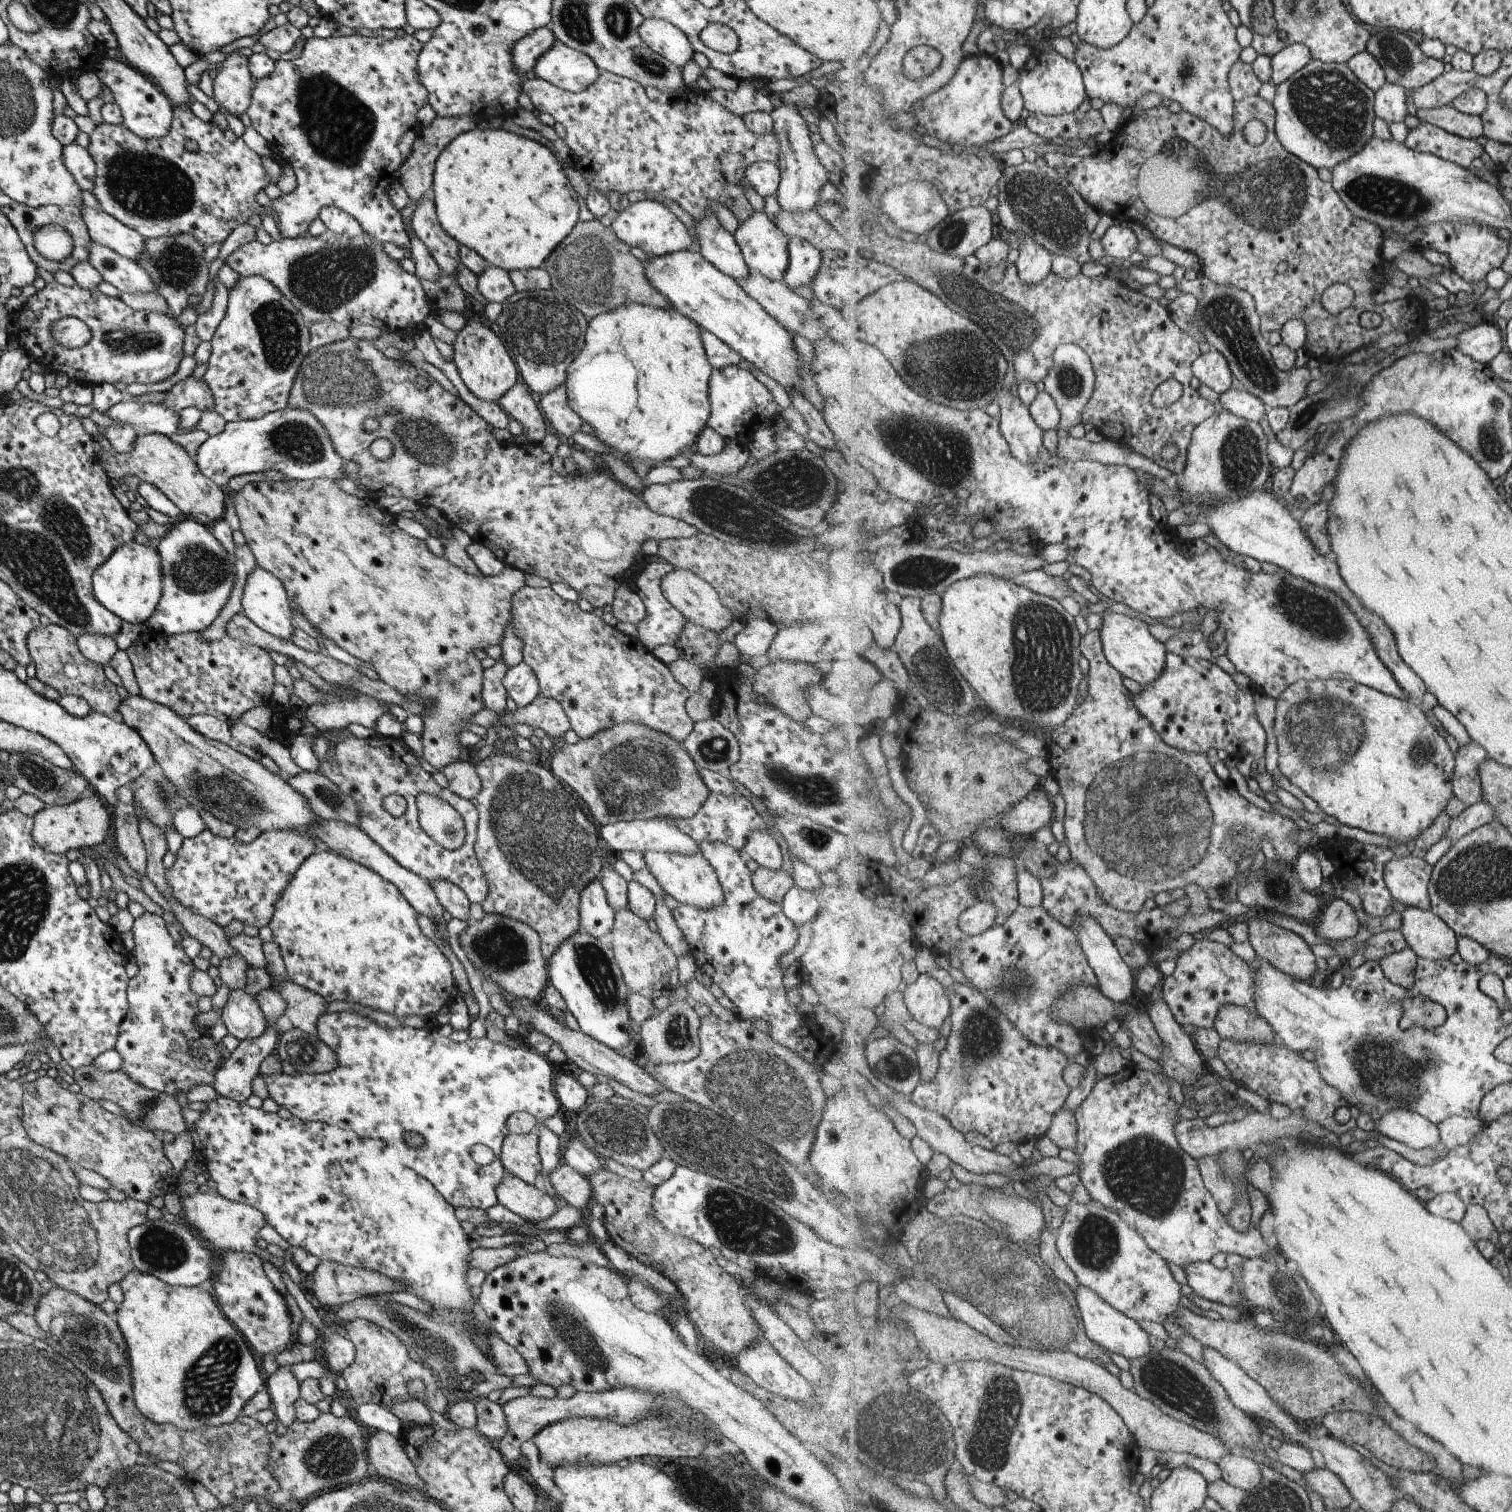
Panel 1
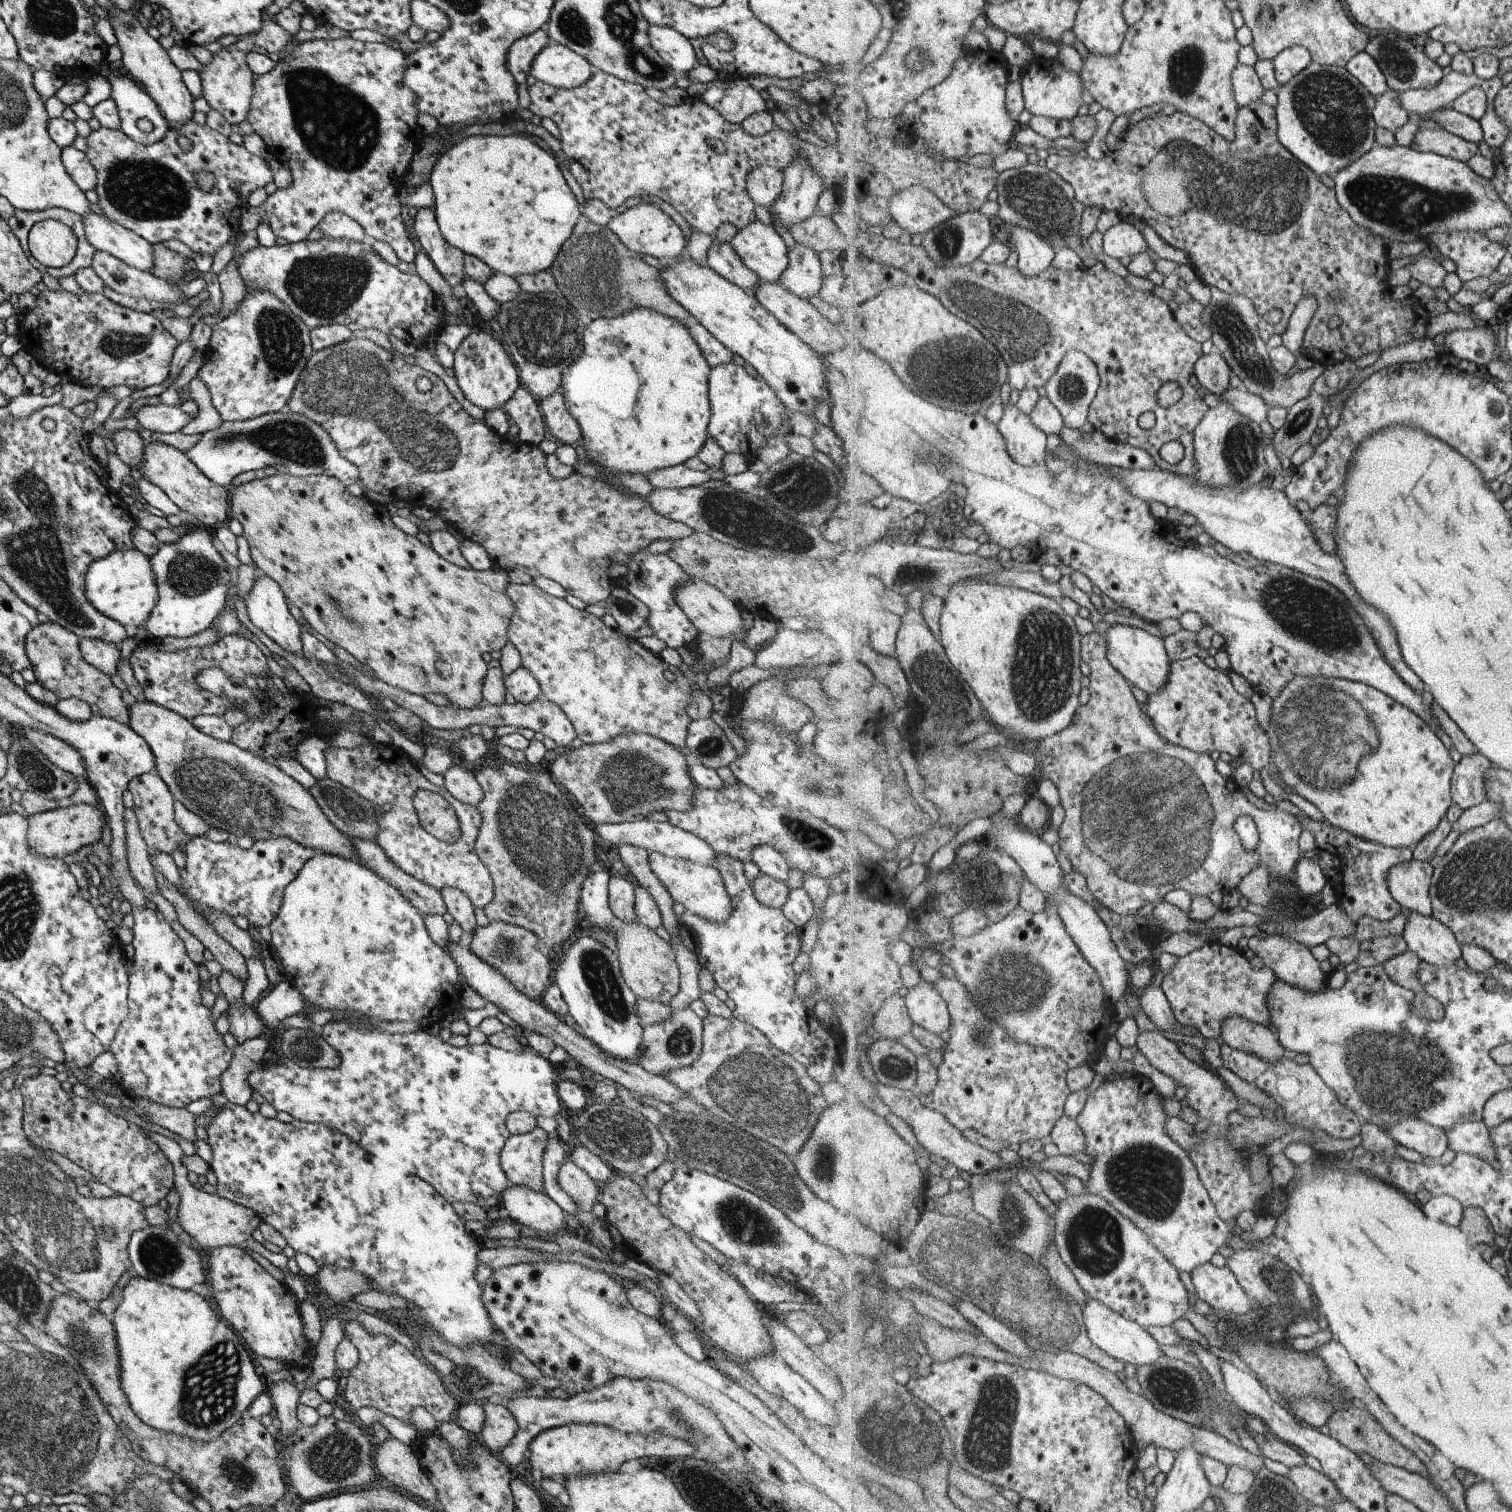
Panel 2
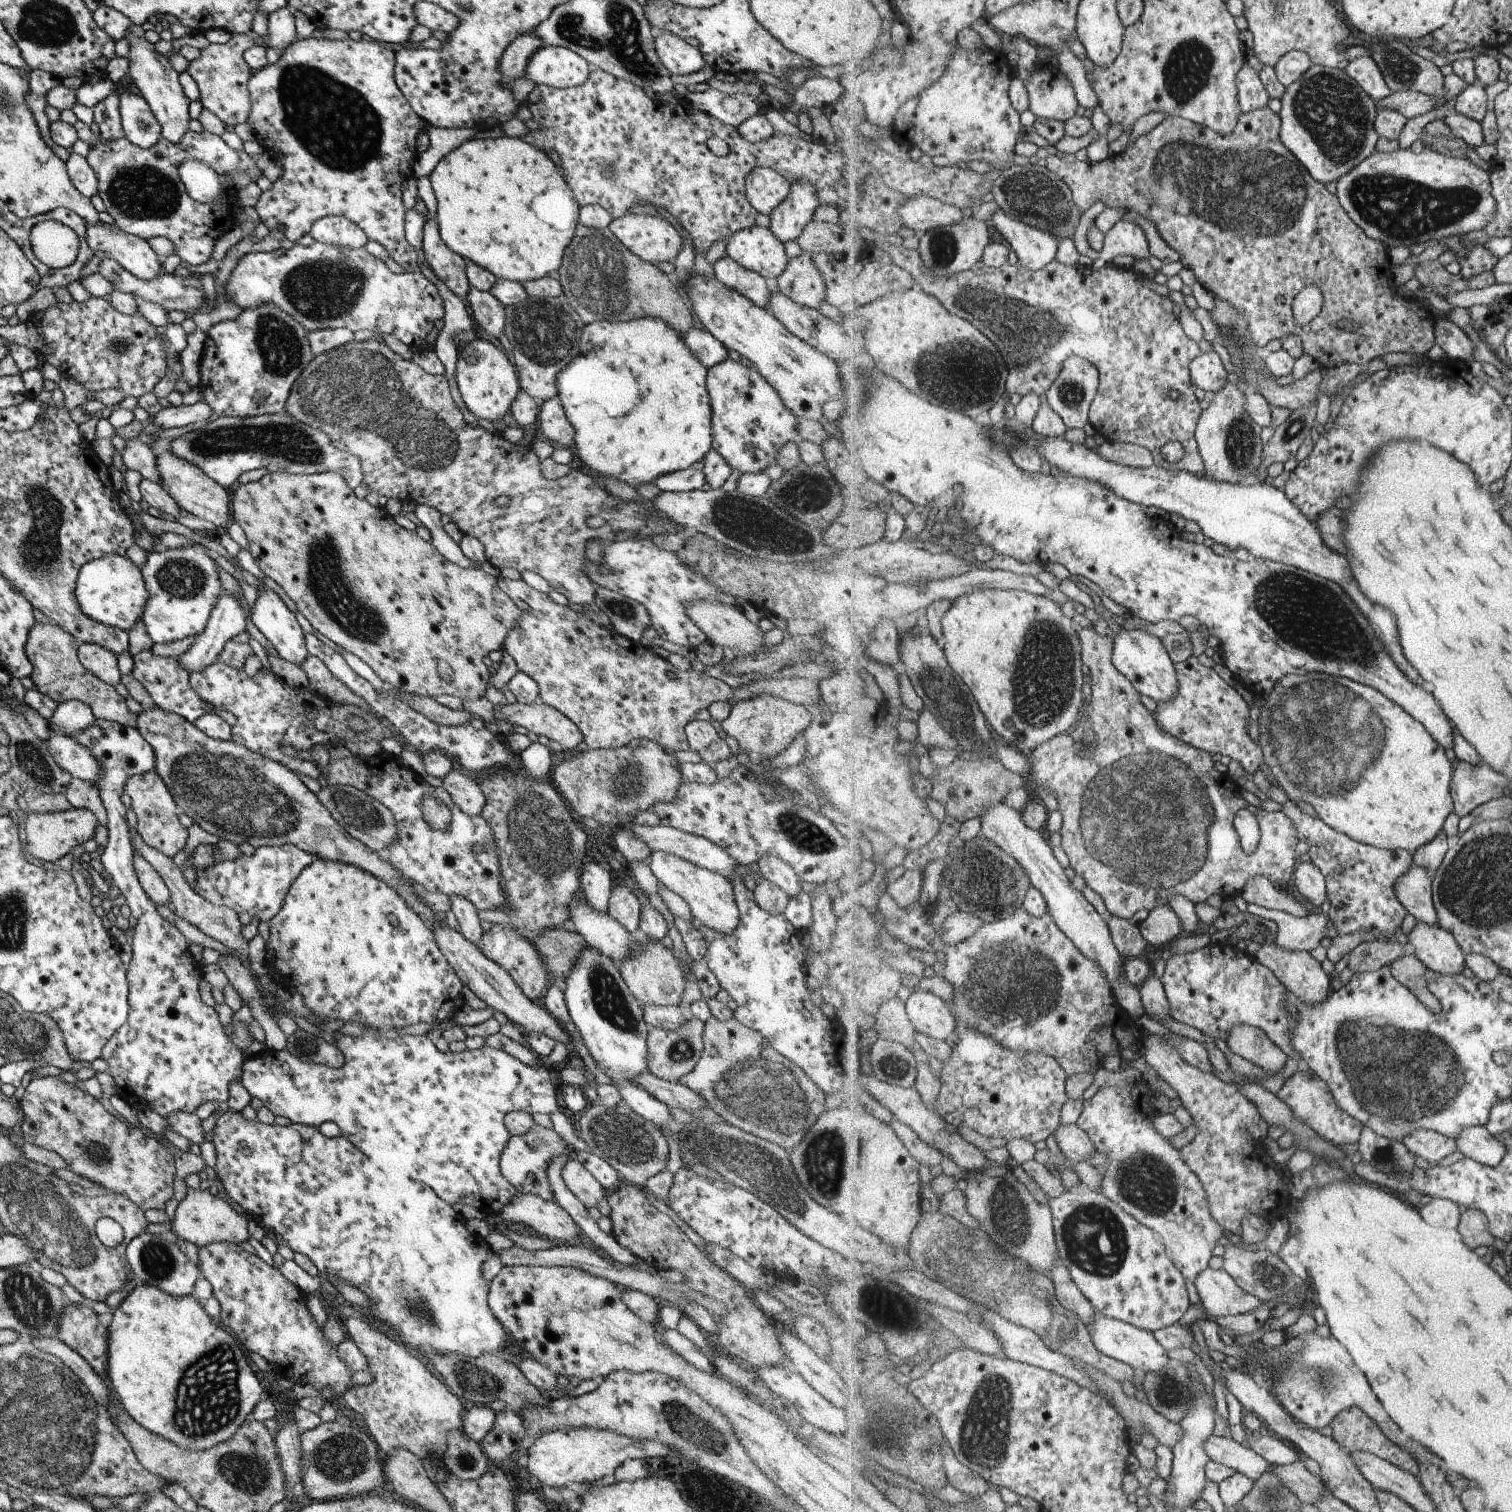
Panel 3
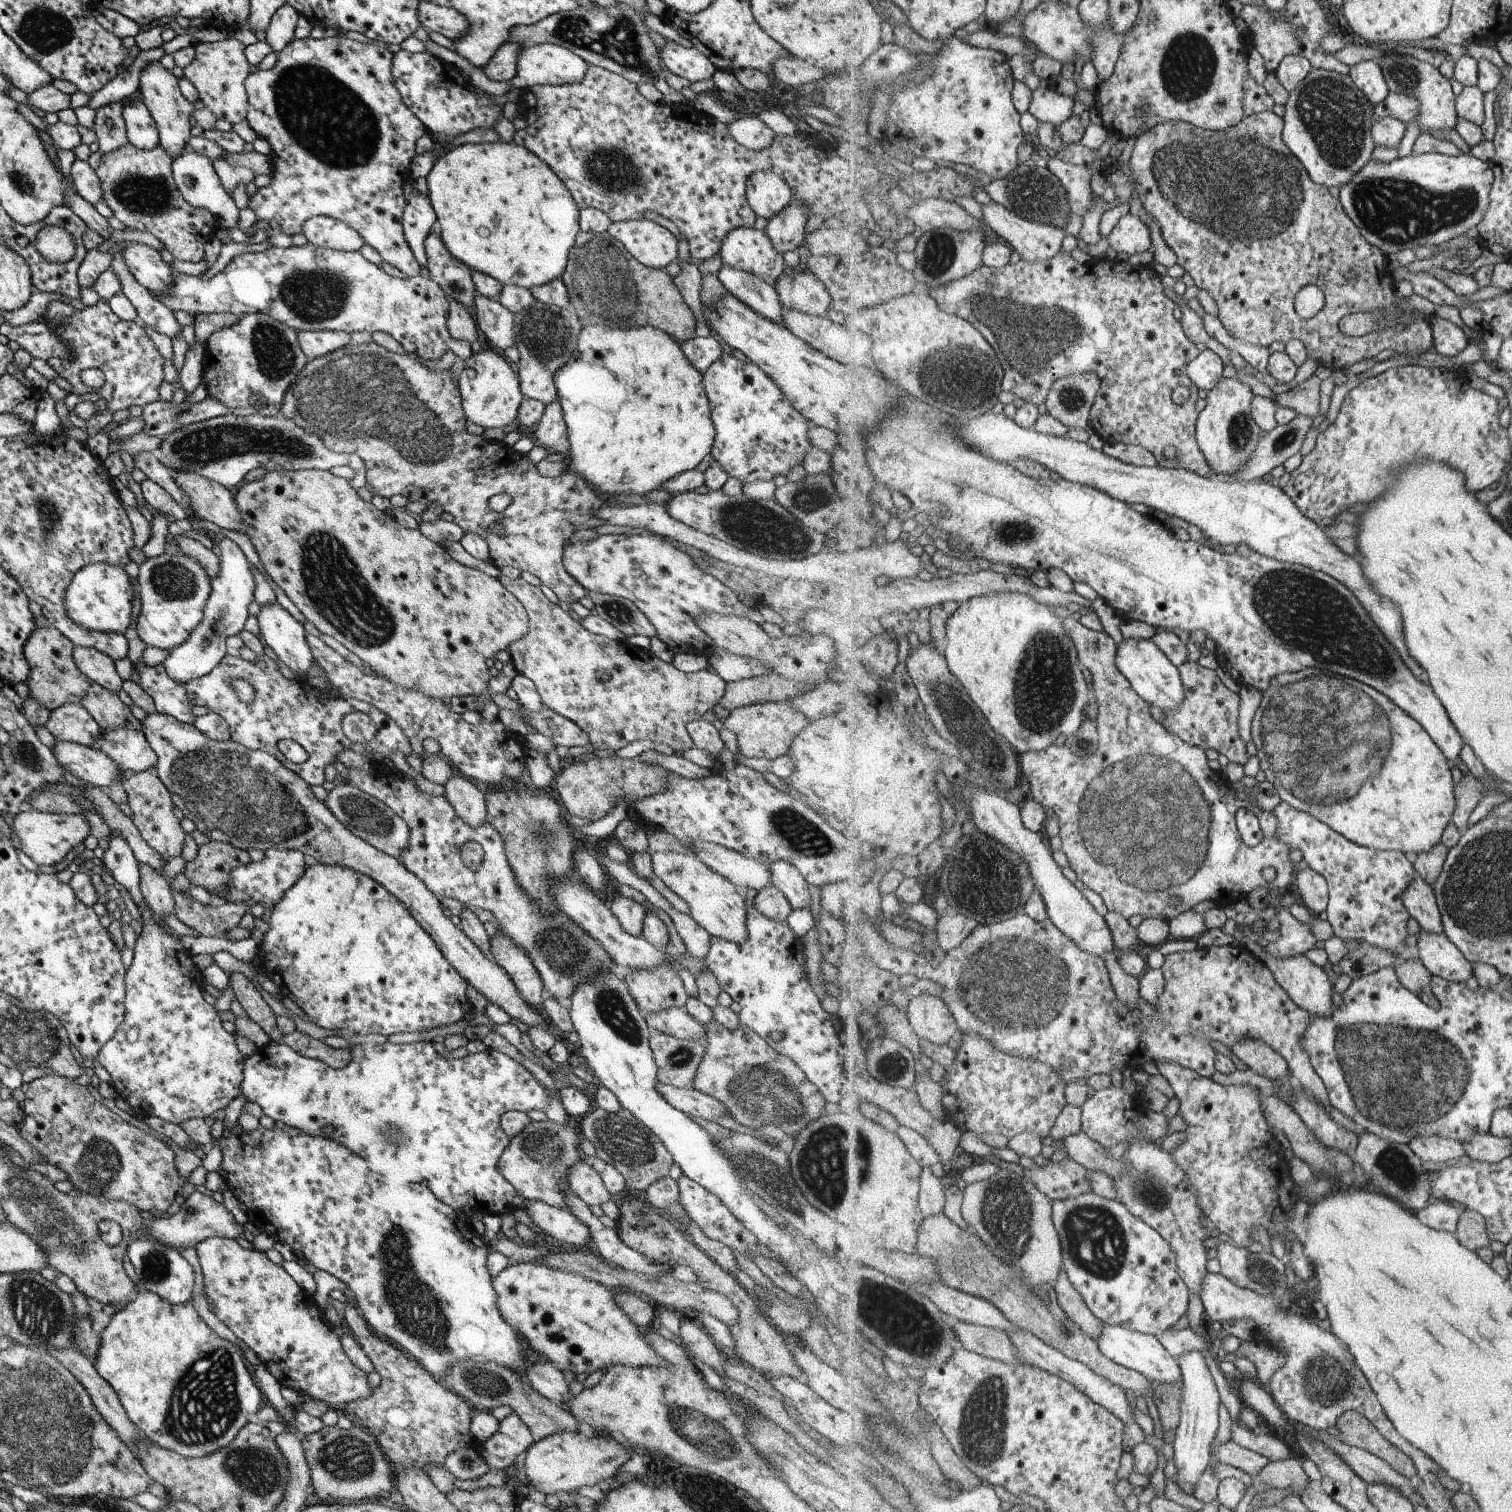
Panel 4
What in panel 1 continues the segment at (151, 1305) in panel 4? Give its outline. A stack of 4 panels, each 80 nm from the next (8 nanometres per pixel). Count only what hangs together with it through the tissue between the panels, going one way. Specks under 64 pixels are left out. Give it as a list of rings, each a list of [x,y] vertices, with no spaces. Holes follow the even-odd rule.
[[[135,1268],[118,1283],[123,1300],[117,1306],[116,1323],[126,1342],[132,1399],[137,1410],[154,1423],[173,1423],[188,1431],[233,1422],[241,1414],[245,1402],[263,1387],[263,1380],[246,1340],[223,1316],[217,1300],[199,1287],[169,1286],[156,1276]]]

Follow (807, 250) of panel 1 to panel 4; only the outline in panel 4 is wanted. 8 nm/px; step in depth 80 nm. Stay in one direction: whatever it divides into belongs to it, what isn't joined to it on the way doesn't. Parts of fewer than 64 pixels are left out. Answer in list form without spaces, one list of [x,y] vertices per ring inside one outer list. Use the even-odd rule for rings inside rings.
[[[794,269],[775,280],[775,292],[783,307],[813,316],[827,315],[830,296],[809,269]]]

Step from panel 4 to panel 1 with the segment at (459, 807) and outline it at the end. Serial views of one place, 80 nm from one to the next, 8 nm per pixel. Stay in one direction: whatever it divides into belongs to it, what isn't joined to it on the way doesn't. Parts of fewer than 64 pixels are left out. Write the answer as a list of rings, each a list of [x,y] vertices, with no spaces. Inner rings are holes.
[[[455,760],[441,770],[447,779],[447,788],[465,800],[471,800],[480,789],[480,780],[475,767],[469,761]]]

